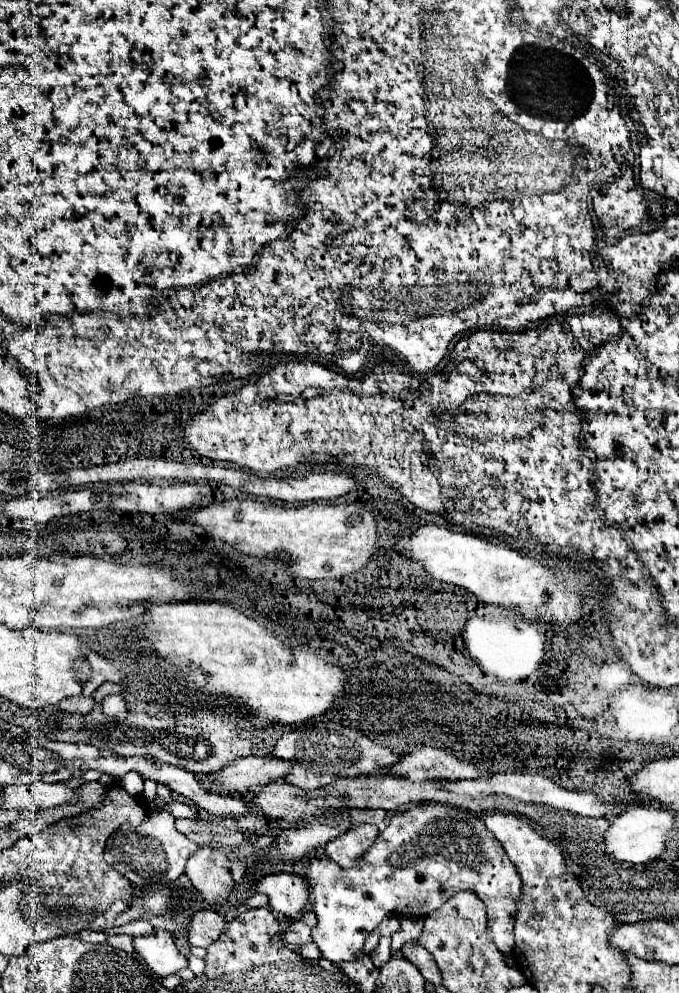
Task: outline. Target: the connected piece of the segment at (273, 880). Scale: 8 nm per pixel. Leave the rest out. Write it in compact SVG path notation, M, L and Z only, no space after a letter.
M275 873L265 875L257 883L253 883L255 893L263 893L269 897L269 907L285 917L299 919L307 905L307 885L299 875L291 873Z

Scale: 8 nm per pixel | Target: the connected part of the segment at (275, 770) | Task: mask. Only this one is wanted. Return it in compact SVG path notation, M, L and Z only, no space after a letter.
M239 757L219 773L211 775L209 783L203 783L209 791L243 793L255 785L281 783L289 773L291 763L275 757Z

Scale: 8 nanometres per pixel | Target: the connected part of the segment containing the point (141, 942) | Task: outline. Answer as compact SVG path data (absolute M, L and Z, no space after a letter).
M155 929L155 935L135 937L133 947L147 963L147 967L159 977L177 973L179 969L187 967L187 957L179 953L171 933L165 929Z

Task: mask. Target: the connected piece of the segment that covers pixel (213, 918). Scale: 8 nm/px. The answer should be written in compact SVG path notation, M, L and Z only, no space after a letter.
M199 909L193 913L189 923L189 943L193 947L209 947L219 939L225 925L225 919L217 911Z

